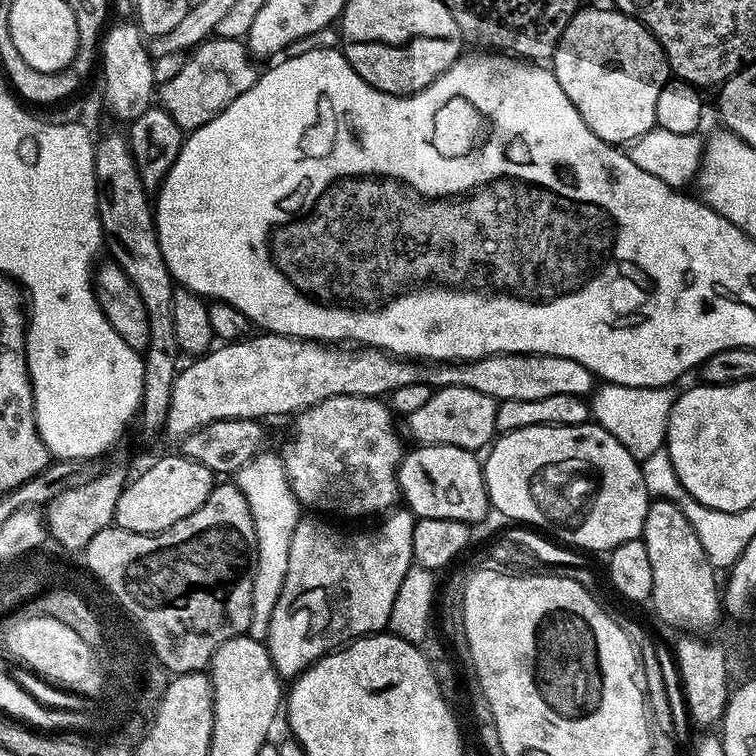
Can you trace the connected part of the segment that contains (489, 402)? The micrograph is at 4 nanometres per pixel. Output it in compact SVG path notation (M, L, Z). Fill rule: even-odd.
M466 386L438 388L420 409L414 410L407 416L408 432L420 446L441 444L458 446L466 449L467 452L484 450L493 443L497 435L497 403L498 401L486 394L478 394L478 390L466 390Z

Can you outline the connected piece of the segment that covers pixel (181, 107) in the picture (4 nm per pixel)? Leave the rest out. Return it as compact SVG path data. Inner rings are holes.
M209 38L192 49L182 70L178 70L170 82L159 85L159 107L165 108L182 130L195 130L209 124L222 109L234 102L234 98L246 94L246 90L256 84L258 67L255 63L257 61L243 39Z

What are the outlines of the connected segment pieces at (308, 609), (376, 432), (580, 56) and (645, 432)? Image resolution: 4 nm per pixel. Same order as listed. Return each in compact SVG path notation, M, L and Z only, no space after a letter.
M407 510L396 511L389 511L379 521L381 524L369 532L339 532L334 525L324 521L327 519L316 514L305 515L298 522L294 538L290 538L290 566L286 566L286 582L282 582L282 594L278 594L274 614L270 614L266 641L272 665L282 678L295 678L337 648L388 628L402 578L406 578L414 566L412 547L417 517Z
M335 396L295 413L291 421L292 433L284 444L282 457L284 477L290 482L296 501L305 509L320 514L341 512L344 516L379 517L387 513L395 505L392 503L401 499L398 477L400 461L406 451L392 419L394 413L391 407L375 396Z
M586 8L577 11L566 26L550 57L550 67L566 98L582 114L582 122L608 144L627 146L656 127L658 94L662 94L662 86L670 79L668 59L635 15Z
M618 384L599 385L590 398L593 419L610 434L613 434L636 459L643 460L667 441L670 410L678 395L675 387L636 388Z

